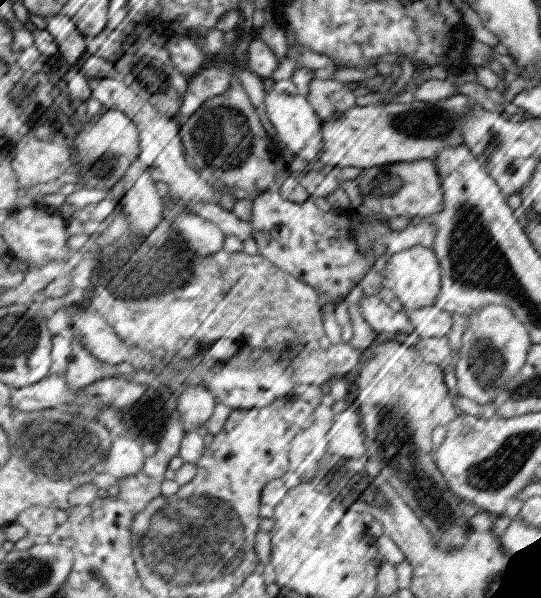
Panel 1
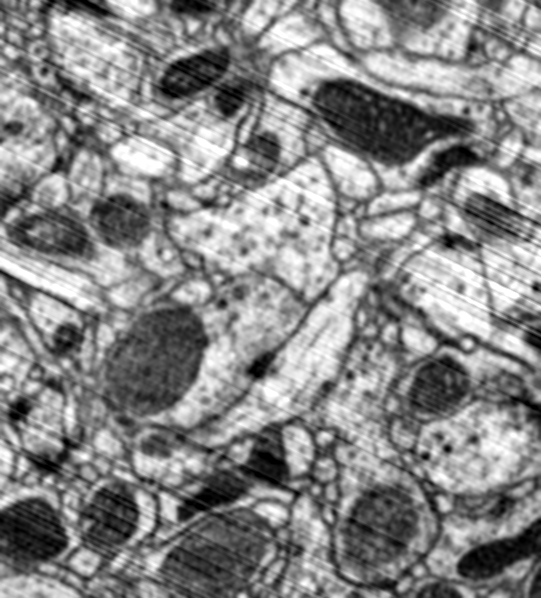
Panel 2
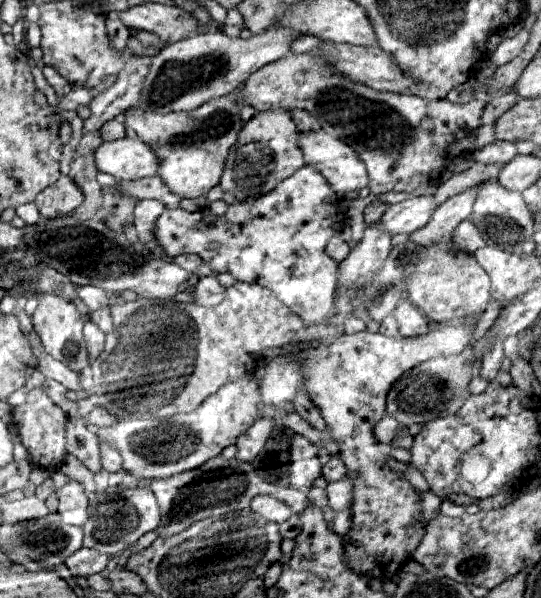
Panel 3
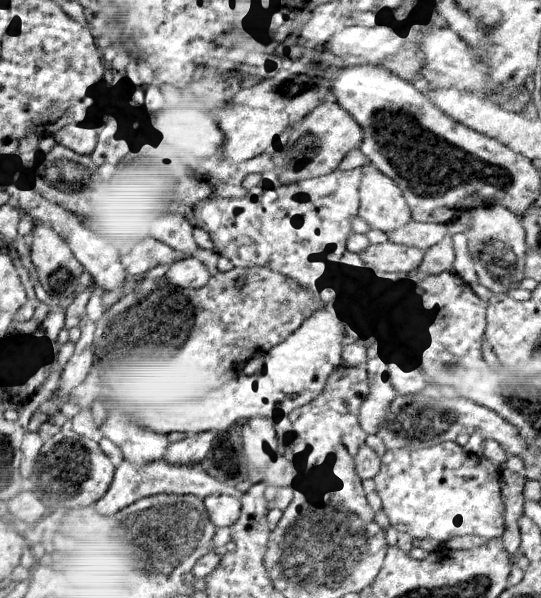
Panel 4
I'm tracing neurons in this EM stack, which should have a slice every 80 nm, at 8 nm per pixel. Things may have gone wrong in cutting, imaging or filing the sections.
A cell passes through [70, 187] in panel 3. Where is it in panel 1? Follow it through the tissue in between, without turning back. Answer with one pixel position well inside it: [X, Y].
[187, 59]

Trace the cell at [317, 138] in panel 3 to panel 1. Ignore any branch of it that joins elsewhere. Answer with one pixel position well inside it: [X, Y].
[413, 275]

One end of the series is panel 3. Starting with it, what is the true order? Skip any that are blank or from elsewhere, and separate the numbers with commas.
3, 2, 4, 1

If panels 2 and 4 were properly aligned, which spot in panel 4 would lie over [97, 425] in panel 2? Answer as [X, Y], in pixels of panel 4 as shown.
[72, 380]

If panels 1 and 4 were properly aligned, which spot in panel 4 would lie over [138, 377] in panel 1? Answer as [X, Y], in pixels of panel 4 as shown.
[196, 433]

